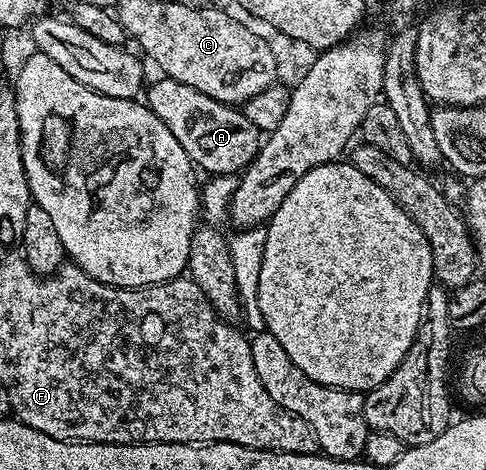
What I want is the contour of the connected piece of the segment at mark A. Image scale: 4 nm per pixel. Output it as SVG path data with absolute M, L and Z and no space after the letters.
M161 77L158 83L152 83L147 87L149 110L159 117L159 121L163 121L163 125L167 125L167 129L171 129L171 137L183 145L200 170L202 167L209 171L210 176L236 176L261 152L263 132L247 121L244 110L215 101L207 97L207 93L199 93L199 89L191 89L191 85L183 85L183 81Z

